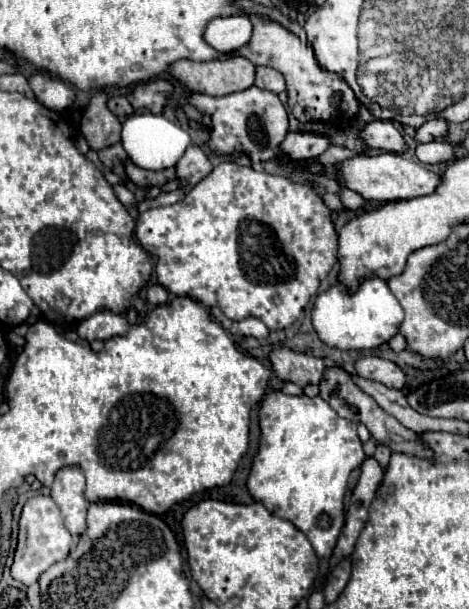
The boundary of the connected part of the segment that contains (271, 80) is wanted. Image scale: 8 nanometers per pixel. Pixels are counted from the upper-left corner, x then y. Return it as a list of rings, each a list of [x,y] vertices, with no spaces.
[[[257,67],[257,79],[255,79],[255,85],[259,89],[265,89],[265,91],[271,91],[271,93],[283,93],[285,91],[285,79],[279,71],[271,69],[271,67]]]

